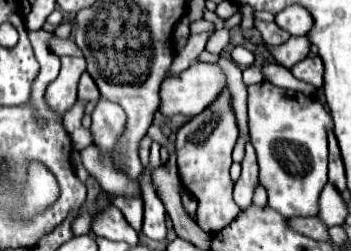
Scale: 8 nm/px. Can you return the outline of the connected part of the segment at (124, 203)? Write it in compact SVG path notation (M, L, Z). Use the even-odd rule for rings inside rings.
M115 195L113 197L113 205L117 209L121 209L121 213L127 219L127 223L139 233L141 227L143 227L143 197L141 195L135 195L135 197Z

